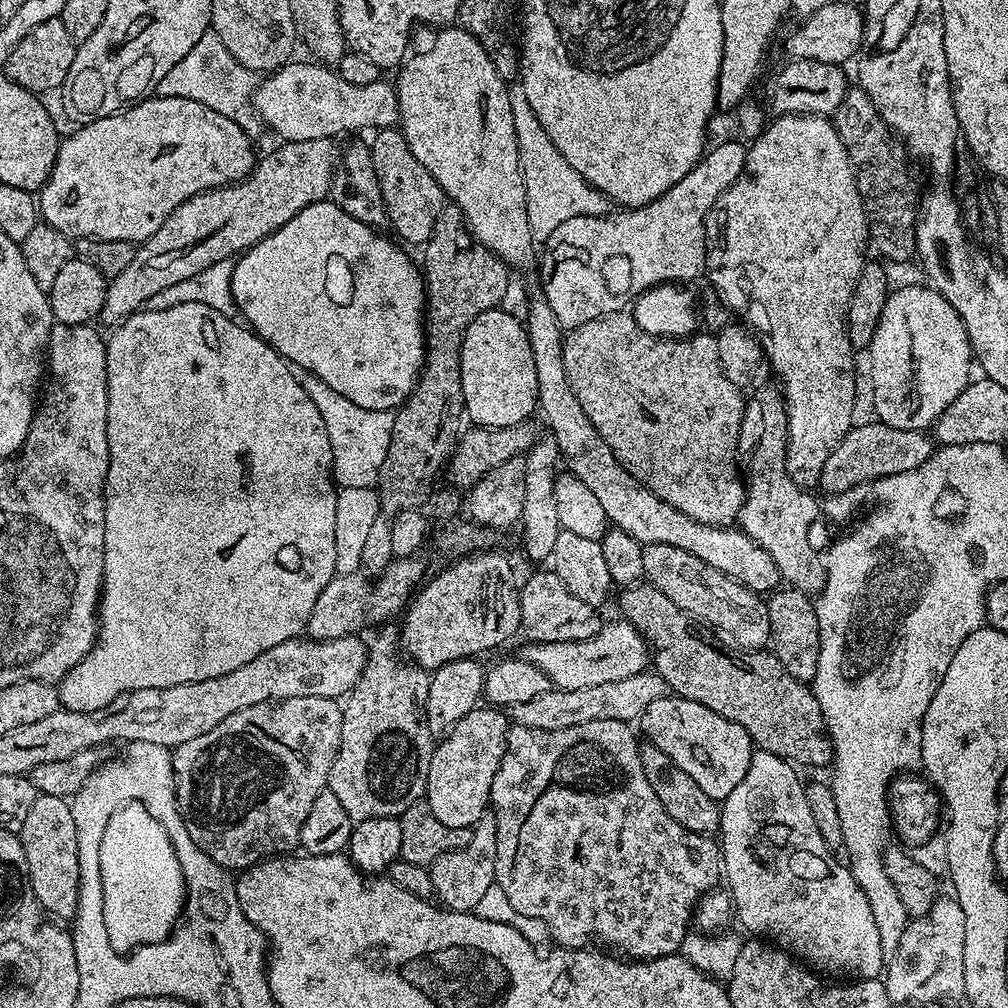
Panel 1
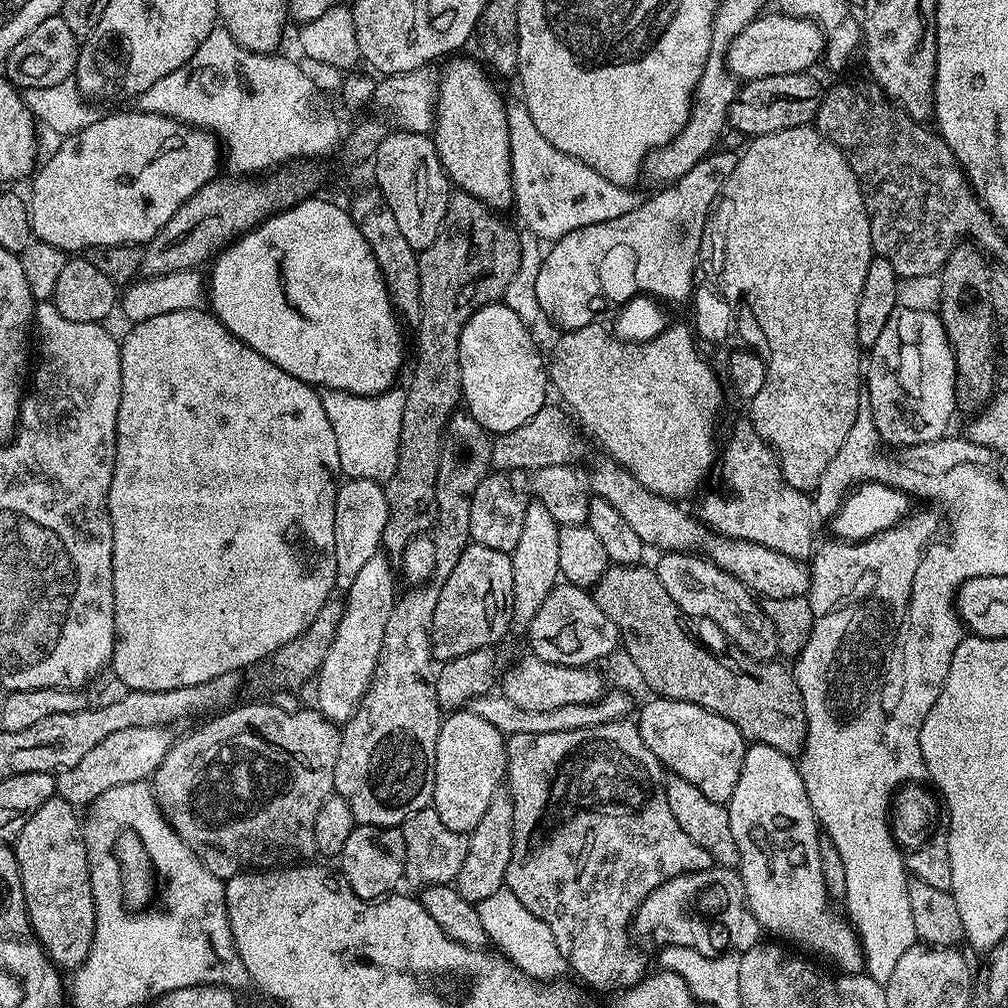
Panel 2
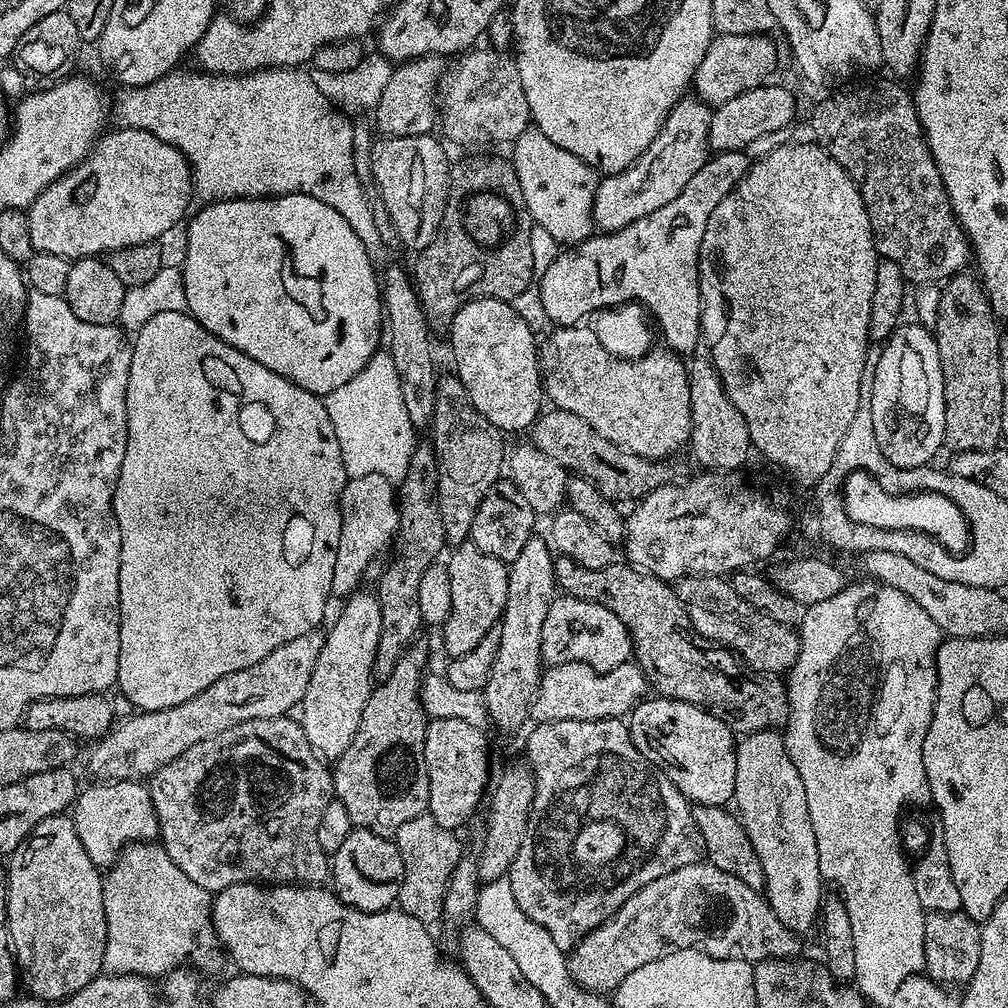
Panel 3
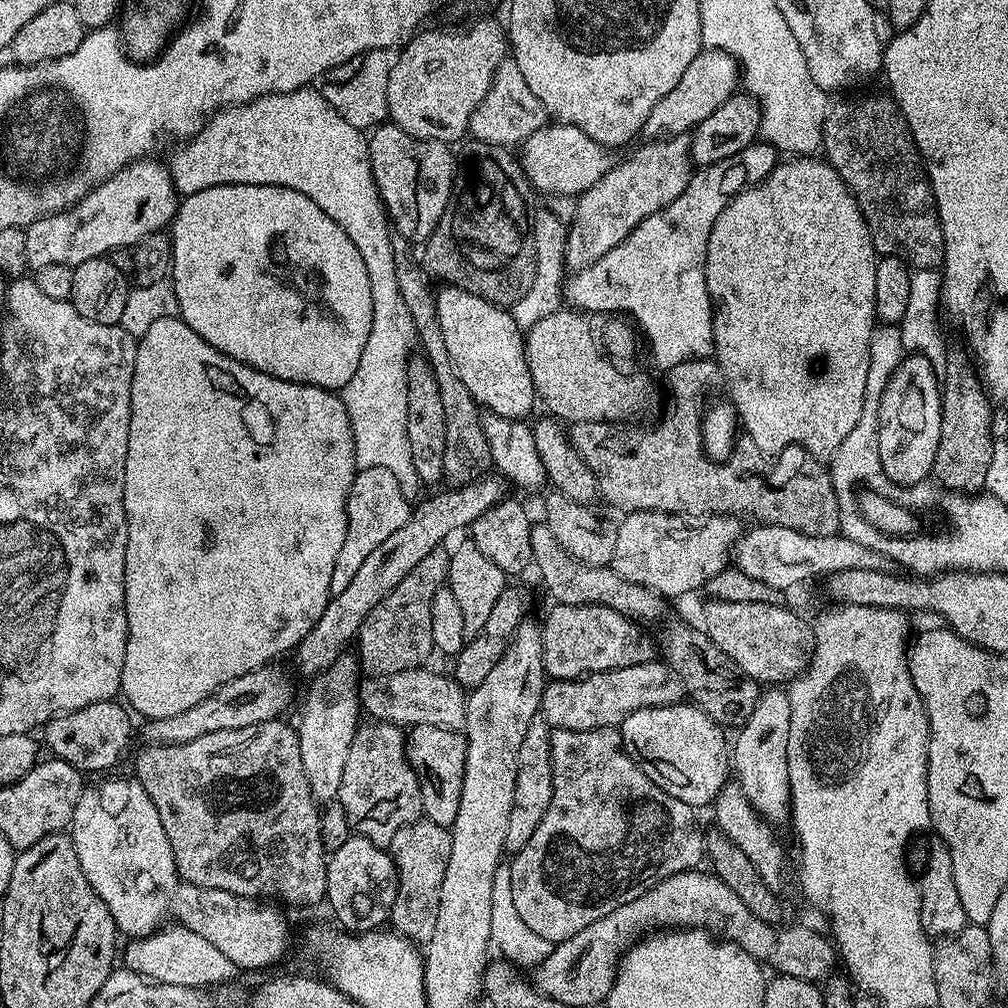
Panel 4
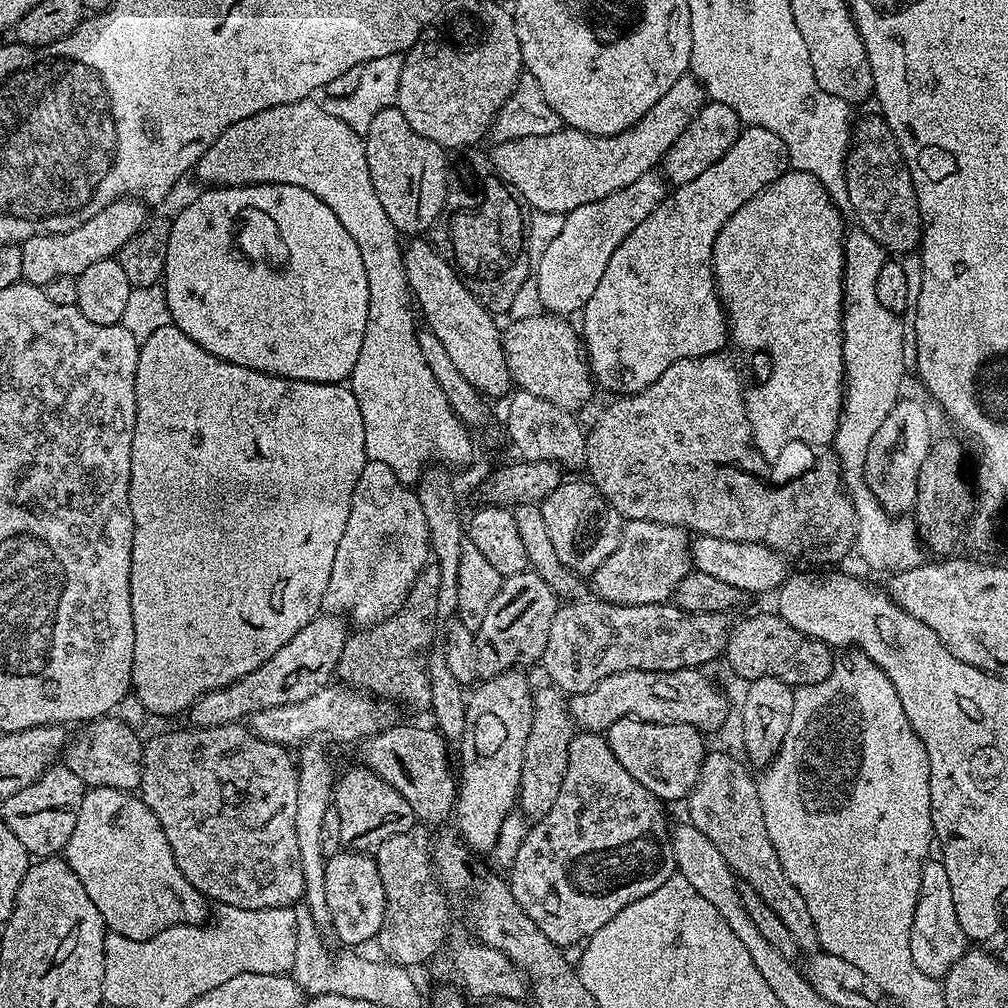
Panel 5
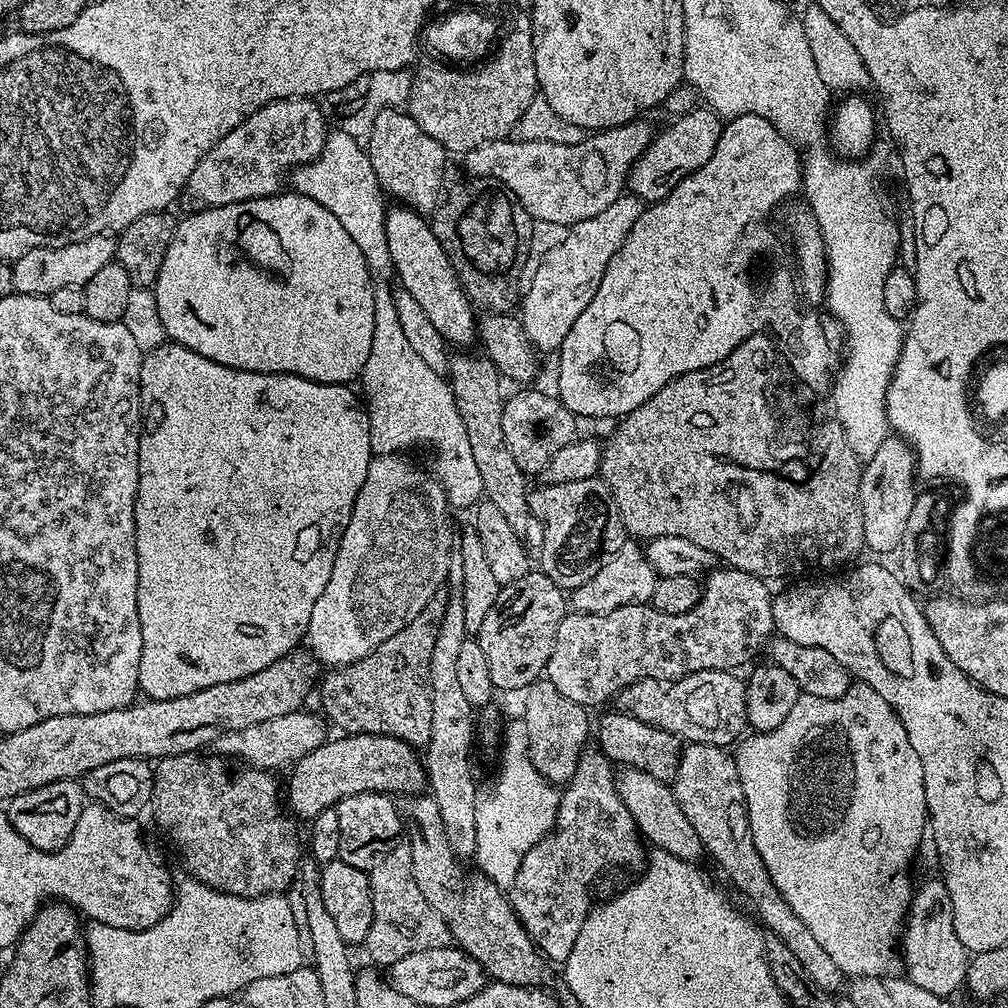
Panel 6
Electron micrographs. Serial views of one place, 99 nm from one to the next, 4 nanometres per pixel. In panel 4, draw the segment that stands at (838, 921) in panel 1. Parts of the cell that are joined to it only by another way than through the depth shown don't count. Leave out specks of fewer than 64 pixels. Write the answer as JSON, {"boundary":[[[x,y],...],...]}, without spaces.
{"boundary":[[[780,686],[761,691],[752,713],[739,725],[736,745],[730,748],[730,760],[740,789],[750,798],[754,810],[772,826],[778,826],[792,815],[788,743],[790,742],[790,698]]]}

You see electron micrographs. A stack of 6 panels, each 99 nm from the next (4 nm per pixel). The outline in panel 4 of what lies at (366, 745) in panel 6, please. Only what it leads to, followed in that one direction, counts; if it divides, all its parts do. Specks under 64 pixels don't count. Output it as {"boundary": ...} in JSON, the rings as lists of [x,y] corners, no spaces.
{"boundary":[[[413,724],[407,733],[406,755],[410,763],[412,763],[412,769],[416,771],[416,777],[420,783],[424,816],[435,824],[450,826],[458,814],[458,802],[462,798],[462,778],[464,777],[464,767],[466,766],[466,746],[464,742],[463,735],[451,728]]]}

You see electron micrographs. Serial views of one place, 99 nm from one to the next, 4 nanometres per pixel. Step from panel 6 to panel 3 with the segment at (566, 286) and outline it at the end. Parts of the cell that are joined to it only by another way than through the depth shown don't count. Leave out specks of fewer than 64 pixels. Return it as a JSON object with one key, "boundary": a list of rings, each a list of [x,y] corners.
{"boundary":[[[685,95],[672,107],[651,146],[626,170],[605,175],[597,183],[592,222],[601,233],[617,232],[622,226],[630,226],[630,222],[638,222],[638,218],[654,214],[654,210],[666,206],[666,202],[674,202],[686,190],[686,182],[710,158],[708,135],[712,113],[713,109],[703,100]]]}

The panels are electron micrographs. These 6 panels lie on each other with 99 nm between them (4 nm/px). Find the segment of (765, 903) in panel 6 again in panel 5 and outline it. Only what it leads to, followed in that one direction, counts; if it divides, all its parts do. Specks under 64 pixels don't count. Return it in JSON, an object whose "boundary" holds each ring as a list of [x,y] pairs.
{"boundary":[[[709,751],[705,755],[698,782],[686,797],[687,819],[698,830],[702,830],[702,834],[706,834],[714,846],[718,846],[722,858],[726,858],[737,877],[749,884],[762,898],[762,902],[766,902],[766,906],[770,906],[770,910],[782,918],[786,930],[794,934],[794,942],[798,942],[800,949],[819,949],[820,939],[814,918],[810,918],[810,906],[806,906],[806,898],[802,898],[790,878],[786,878],[778,862],[774,842],[766,832],[766,818],[762,818],[762,802],[756,789],[757,777],[751,776],[748,773],[749,765],[741,757],[740,760],[728,752]]]}

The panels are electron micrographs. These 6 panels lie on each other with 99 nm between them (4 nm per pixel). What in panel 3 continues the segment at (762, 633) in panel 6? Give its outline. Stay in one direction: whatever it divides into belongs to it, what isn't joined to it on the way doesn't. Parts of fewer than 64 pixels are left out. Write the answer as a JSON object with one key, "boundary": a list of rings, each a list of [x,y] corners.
{"boundary":[[[567,594],[557,595],[550,611],[546,613],[541,644],[540,654],[543,663],[548,666],[582,662],[599,672],[609,672],[633,659],[632,639],[626,626],[622,626],[618,614],[610,614],[606,606],[591,604]]]}

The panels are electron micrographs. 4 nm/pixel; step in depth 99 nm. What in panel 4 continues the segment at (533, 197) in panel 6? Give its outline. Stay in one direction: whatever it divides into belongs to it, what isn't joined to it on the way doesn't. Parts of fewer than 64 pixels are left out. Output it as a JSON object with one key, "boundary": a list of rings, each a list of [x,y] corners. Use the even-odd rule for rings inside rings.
{"boundary":[[[713,48],[701,50],[686,66],[682,78],[678,78],[678,86],[650,110],[650,118],[646,118],[643,135],[648,138],[667,138],[679,136],[701,124],[722,102],[726,102],[737,91],[738,88],[738,65],[736,58],[728,52],[714,50]],[[549,123],[530,138],[526,138],[518,152],[524,176],[537,193],[545,192],[548,198],[567,196],[575,198],[590,190],[614,166],[613,153],[605,144],[594,142],[590,134],[578,130],[573,124]]]}

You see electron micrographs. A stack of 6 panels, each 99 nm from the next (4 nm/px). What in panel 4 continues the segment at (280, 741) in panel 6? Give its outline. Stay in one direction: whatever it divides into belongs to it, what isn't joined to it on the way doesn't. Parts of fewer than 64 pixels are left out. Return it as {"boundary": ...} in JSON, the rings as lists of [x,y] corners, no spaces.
{"boundary":[[[428,666],[402,670],[398,674],[379,679],[365,679],[359,685],[359,704],[376,722],[401,726],[425,724],[453,730],[463,729],[468,709],[465,689],[451,675],[443,676],[440,672],[431,672]]]}

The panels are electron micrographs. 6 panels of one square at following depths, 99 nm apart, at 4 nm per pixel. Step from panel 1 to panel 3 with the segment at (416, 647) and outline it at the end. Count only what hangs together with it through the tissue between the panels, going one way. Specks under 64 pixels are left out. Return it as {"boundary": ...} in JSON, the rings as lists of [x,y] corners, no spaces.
{"boundary":[[[471,542],[459,545],[453,552],[456,553],[446,560],[450,574],[450,606],[442,626],[444,648],[449,657],[470,654],[470,650],[482,642],[486,630],[499,625],[508,593],[508,564],[505,561],[482,554],[482,550],[478,550],[478,546]]]}

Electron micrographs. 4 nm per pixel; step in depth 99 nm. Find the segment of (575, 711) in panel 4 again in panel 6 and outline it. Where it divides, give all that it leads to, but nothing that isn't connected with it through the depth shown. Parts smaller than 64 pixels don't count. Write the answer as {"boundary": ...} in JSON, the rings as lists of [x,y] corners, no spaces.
{"boundary":[[[702,670],[677,680],[639,680],[621,690],[614,708],[694,744],[732,746],[745,735],[748,722],[745,681],[736,676],[732,670]]]}

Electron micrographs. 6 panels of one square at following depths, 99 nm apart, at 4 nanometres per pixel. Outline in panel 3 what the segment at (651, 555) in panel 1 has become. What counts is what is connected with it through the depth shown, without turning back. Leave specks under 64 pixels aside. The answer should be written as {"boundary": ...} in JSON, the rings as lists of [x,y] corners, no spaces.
{"boundary":[[[686,576],[675,581],[676,597],[684,603],[686,614],[697,637],[717,640],[717,645],[731,650],[755,672],[784,674],[794,666],[800,649],[800,638],[795,627],[774,622],[759,608],[738,598],[727,579],[718,576]]]}

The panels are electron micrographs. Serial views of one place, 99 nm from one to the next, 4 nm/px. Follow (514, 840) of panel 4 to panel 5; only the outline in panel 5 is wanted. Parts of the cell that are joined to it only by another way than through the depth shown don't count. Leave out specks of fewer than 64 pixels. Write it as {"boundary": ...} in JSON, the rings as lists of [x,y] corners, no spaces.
{"boundary":[[[555,686],[537,687],[532,694],[532,721],[530,738],[526,738],[526,754],[522,762],[518,808],[529,821],[535,822],[550,814],[550,806],[558,802],[558,790],[562,790],[562,778],[566,778],[566,766],[570,758],[570,742],[574,735],[572,715],[565,693]]]}

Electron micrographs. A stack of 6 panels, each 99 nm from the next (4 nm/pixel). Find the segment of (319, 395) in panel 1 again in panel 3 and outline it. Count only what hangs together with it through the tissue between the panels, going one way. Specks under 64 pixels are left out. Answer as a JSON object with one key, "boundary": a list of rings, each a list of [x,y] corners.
{"boundary":[[[378,350],[370,358],[370,362],[366,362],[366,366],[362,370],[358,370],[358,374],[354,374],[354,378],[350,378],[350,382],[346,382],[346,386],[338,386],[338,390],[330,390],[330,394],[326,394],[322,399],[326,406],[326,414],[330,414],[334,435],[338,438],[338,450],[342,450],[342,466],[349,478],[362,478],[362,474],[382,474],[382,478],[386,478],[386,482],[390,482],[394,486],[400,485],[406,478],[406,470],[410,468],[410,458],[418,443],[418,437],[416,437],[418,432],[410,422],[410,414],[406,414],[406,402],[402,402],[402,382],[398,378],[398,369],[394,367],[392,355],[387,350]]]}

